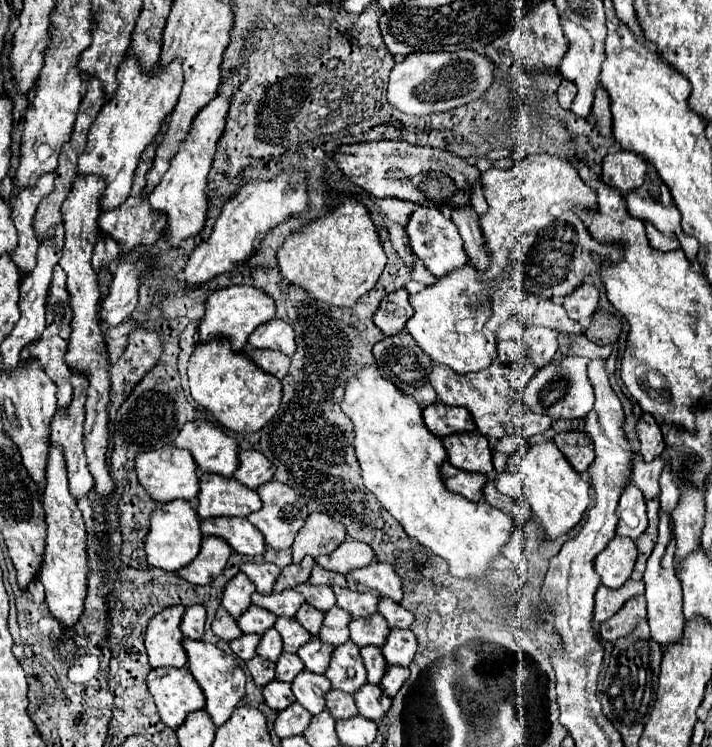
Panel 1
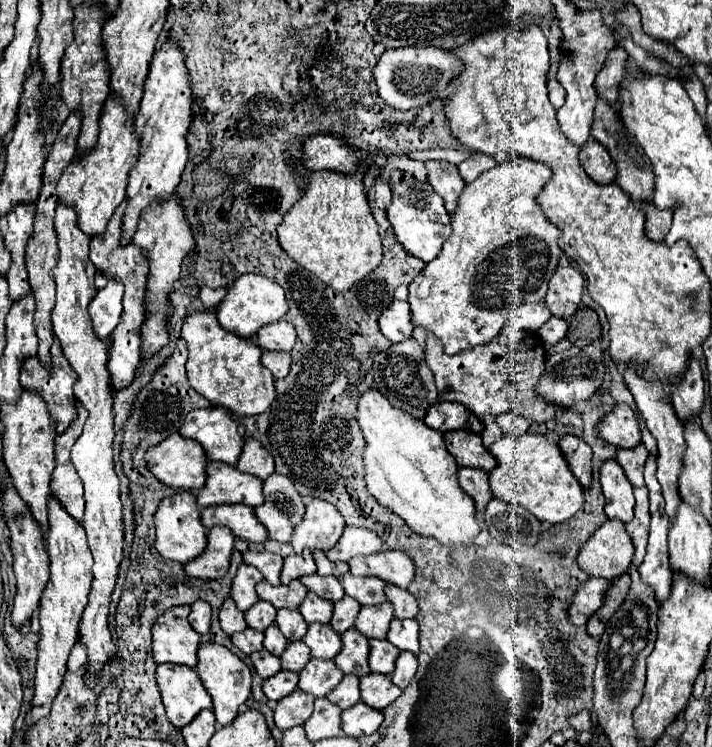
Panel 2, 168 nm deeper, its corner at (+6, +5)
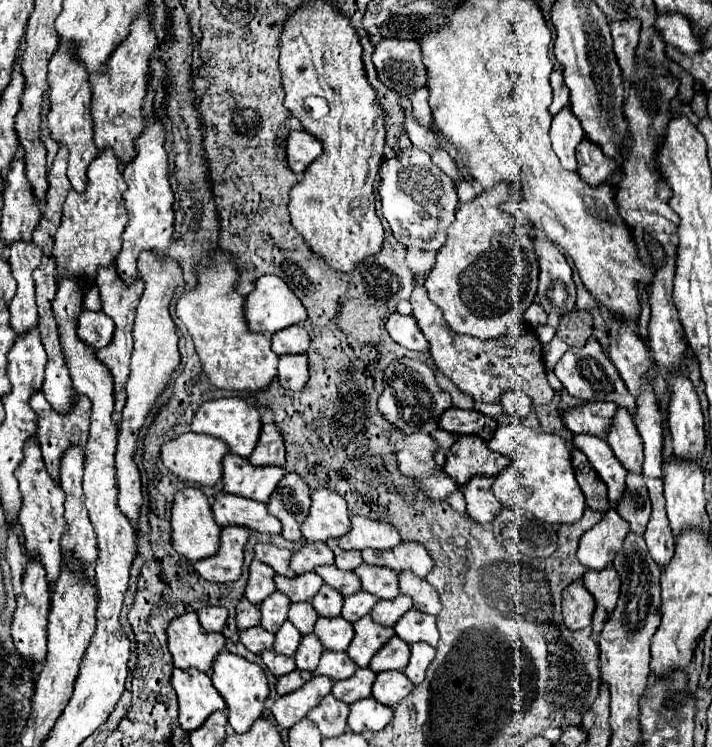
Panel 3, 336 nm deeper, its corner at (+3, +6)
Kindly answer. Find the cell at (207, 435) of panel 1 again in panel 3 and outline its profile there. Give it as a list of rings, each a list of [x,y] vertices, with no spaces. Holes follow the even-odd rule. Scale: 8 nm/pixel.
[[[232,396],[232,398],[220,398],[220,400],[210,400],[206,404],[202,404],[190,424],[192,432],[200,432],[200,434],[208,434],[214,438],[220,438],[222,442],[228,444],[230,452],[248,458],[252,454],[252,450],[256,448],[256,442],[260,438],[260,430],[262,430],[262,420],[258,410],[244,398]]]

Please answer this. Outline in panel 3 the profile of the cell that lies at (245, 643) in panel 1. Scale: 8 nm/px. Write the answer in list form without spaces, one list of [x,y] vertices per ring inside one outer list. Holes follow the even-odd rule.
[[[254,626],[240,632],[240,642],[254,654],[260,654],[262,650],[270,650],[274,644],[274,634],[266,632],[262,626]]]

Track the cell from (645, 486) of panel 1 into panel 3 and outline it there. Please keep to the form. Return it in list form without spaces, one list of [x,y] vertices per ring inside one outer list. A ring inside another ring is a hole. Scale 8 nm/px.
[[[618,408],[616,416],[612,418],[610,430],[606,434],[606,442],[610,444],[618,462],[634,474],[640,474],[642,468],[642,440],[632,422],[632,416],[626,408]]]

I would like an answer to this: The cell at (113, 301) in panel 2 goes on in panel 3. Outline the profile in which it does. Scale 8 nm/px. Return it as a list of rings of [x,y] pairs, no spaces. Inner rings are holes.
[[[84,310],[78,318],[78,338],[94,350],[106,348],[112,342],[114,322],[104,312]]]

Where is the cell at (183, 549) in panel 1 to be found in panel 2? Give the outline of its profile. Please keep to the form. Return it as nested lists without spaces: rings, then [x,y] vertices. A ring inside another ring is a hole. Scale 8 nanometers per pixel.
[[[179,491],[175,495],[165,497],[159,503],[153,515],[153,521],[155,521],[155,545],[153,547],[159,551],[161,557],[169,561],[177,561],[177,563],[187,563],[203,553],[207,545],[207,527],[201,525],[199,507],[197,507],[193,493]]]

